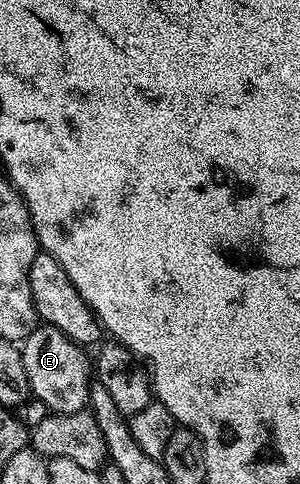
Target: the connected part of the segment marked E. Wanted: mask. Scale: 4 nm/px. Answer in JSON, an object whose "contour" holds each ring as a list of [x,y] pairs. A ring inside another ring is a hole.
{"contour":[[[39,323],[22,342],[21,352],[34,400],[48,405],[46,408],[52,413],[81,413],[88,408],[93,388],[93,361],[83,354],[86,353],[84,346],[69,340],[55,325]]]}

